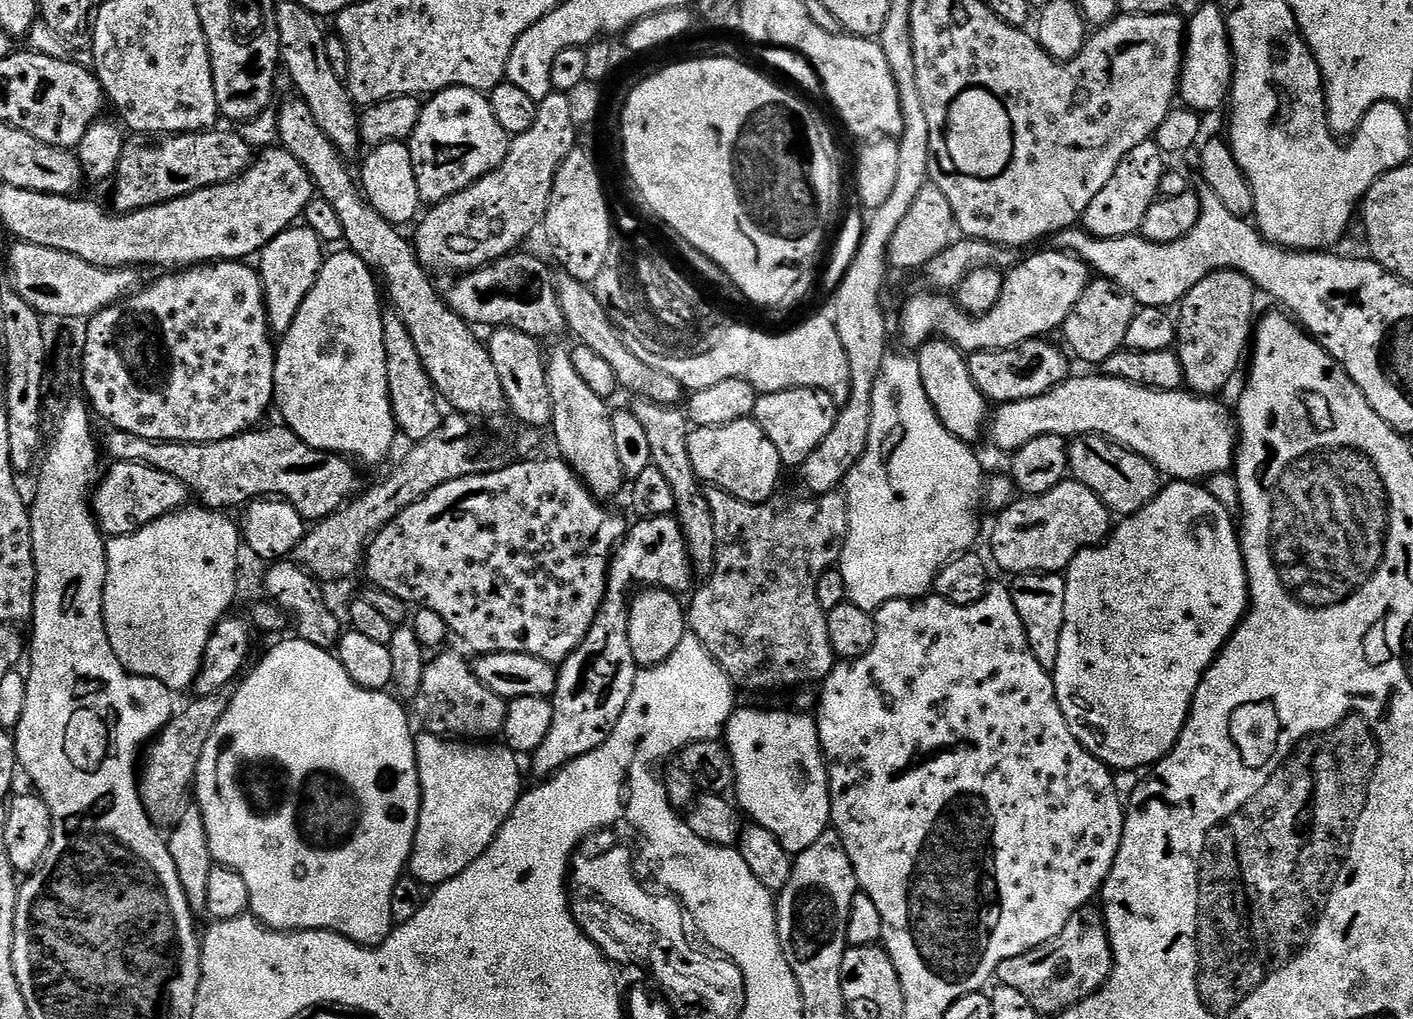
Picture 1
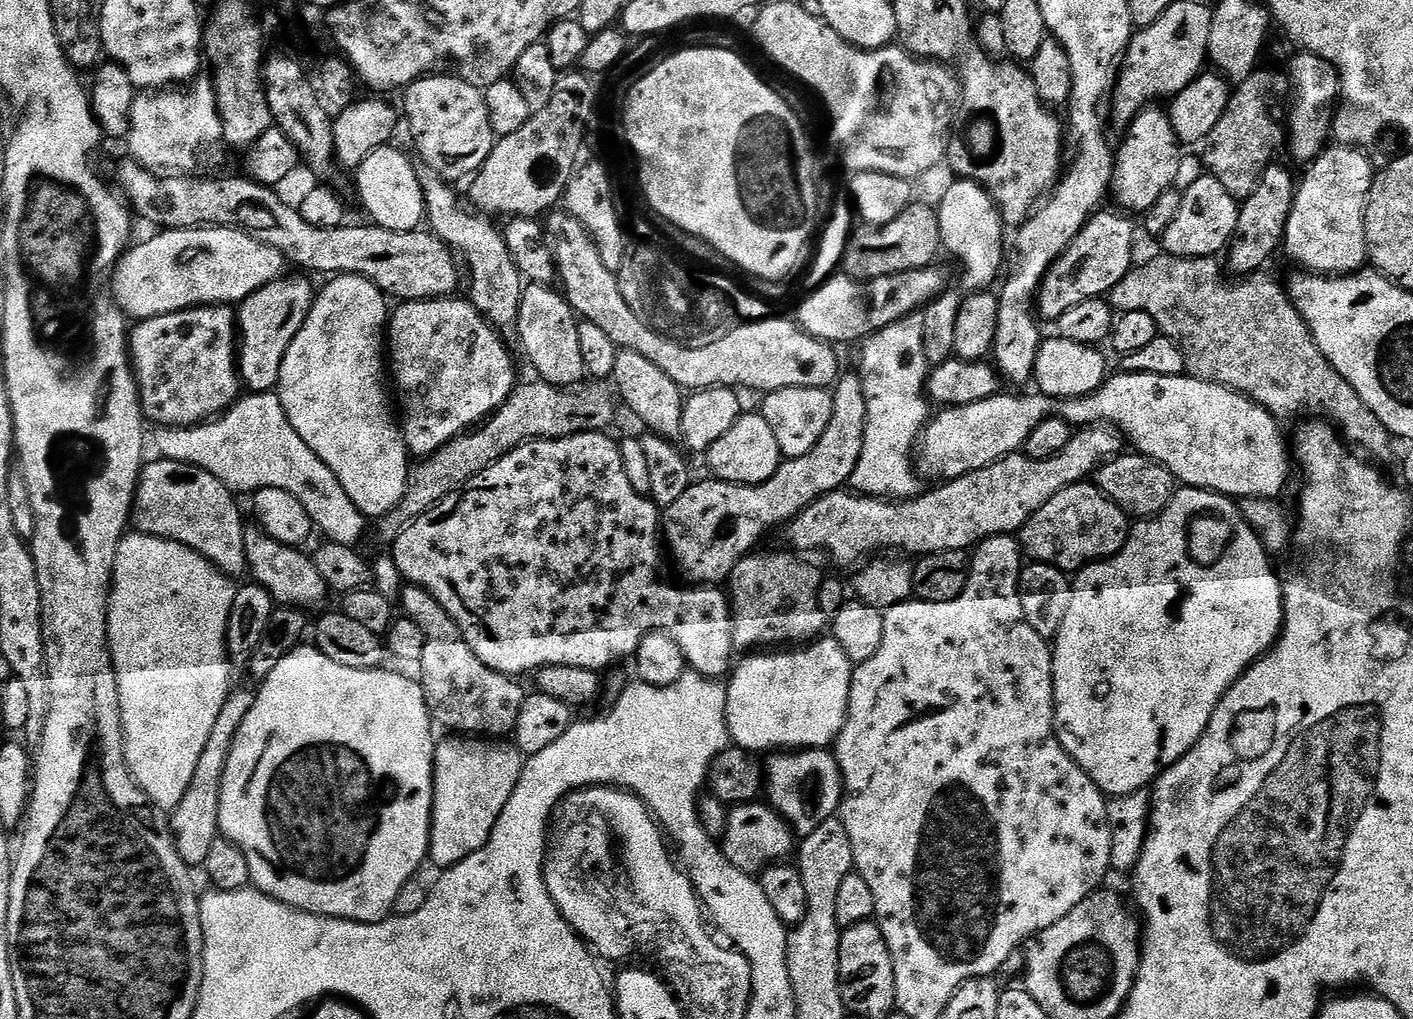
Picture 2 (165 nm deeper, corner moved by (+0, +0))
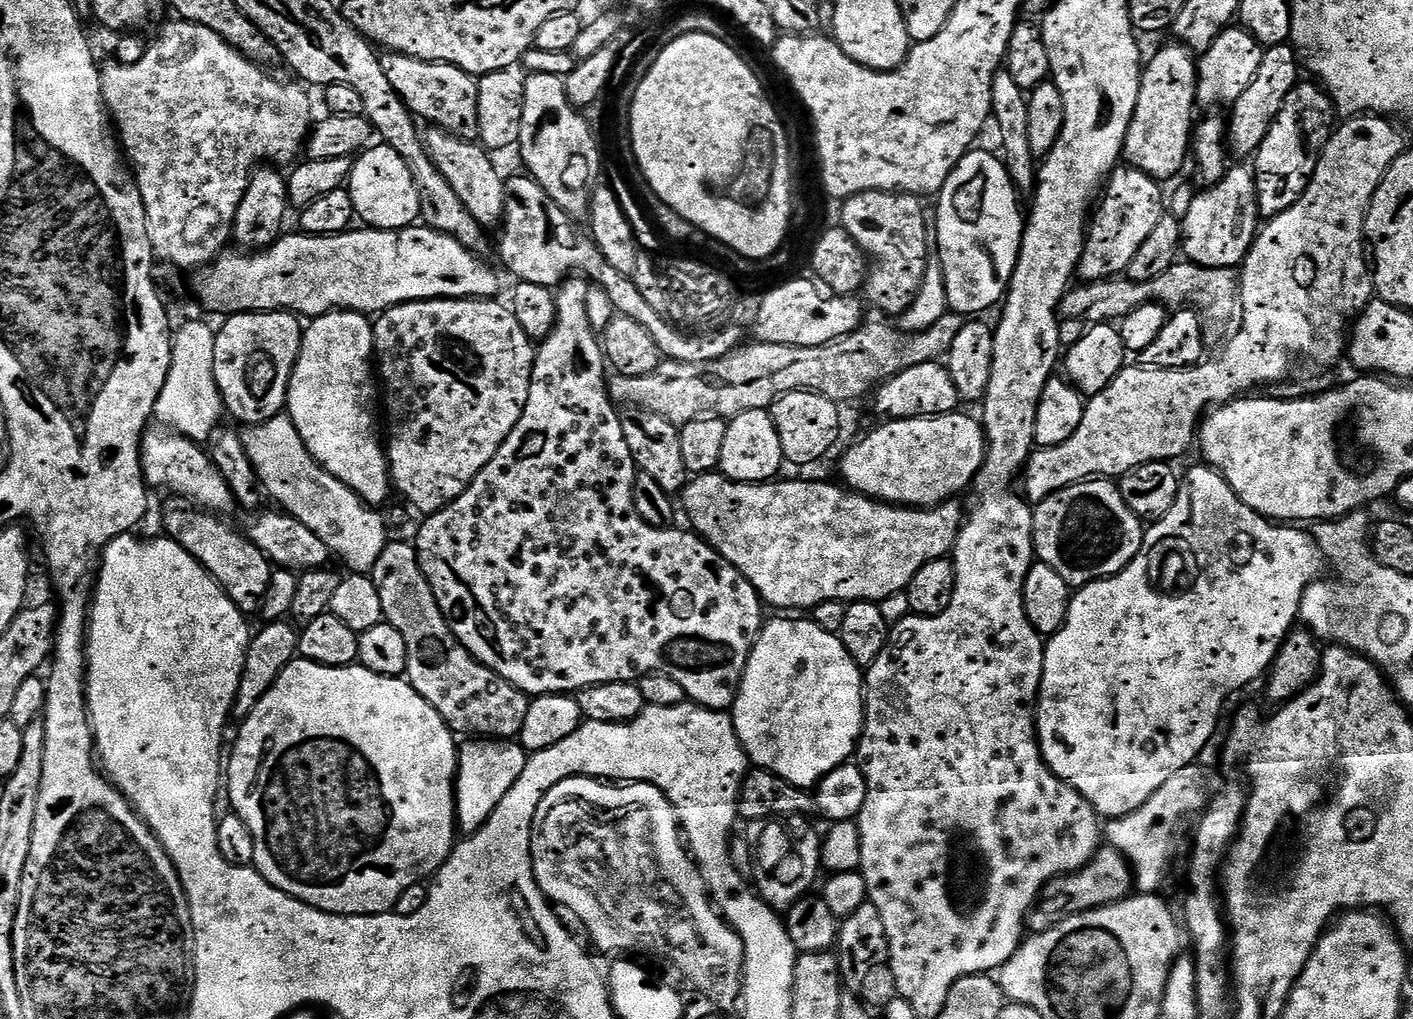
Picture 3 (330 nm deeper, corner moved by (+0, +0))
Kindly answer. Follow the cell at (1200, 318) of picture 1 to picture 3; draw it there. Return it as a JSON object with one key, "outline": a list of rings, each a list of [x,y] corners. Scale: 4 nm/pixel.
{"outline":[[[1297,83],[1296,88],[1286,94],[1282,110],[1278,110],[1278,118],[1274,118],[1266,138],[1262,138],[1260,148],[1254,154],[1256,197],[1260,215],[1264,218],[1286,211],[1302,198],[1320,161],[1320,151],[1332,137],[1338,120],[1338,113],[1332,107],[1332,98],[1327,91],[1319,83],[1304,83]]]}

